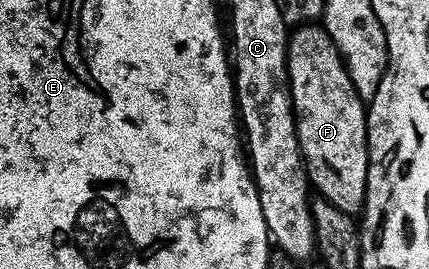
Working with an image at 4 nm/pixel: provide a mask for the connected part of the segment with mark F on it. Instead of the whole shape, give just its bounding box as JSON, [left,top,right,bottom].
[287,25,369,215]

